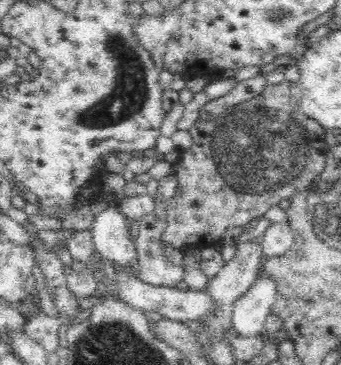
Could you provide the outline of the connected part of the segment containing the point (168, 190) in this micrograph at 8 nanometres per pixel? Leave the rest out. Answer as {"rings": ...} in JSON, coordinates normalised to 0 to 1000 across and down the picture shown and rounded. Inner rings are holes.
{"rings":[[[507,463],[501,477],[475,485],[463,493],[463,521],[457,526],[455,551],[457,567],[443,586],[422,592],[413,603],[402,605],[411,625],[405,647],[396,655],[402,668],[402,688],[408,688],[408,721],[413,721],[413,740],[399,751],[402,762],[416,773],[463,781],[478,786],[510,789],[519,786],[525,773],[540,767],[543,740],[534,726],[499,718],[484,701],[472,701],[469,668],[472,641],[484,636],[484,619],[490,619],[490,573],[484,573],[484,553],[507,537],[522,510],[522,482],[510,474]]]}

